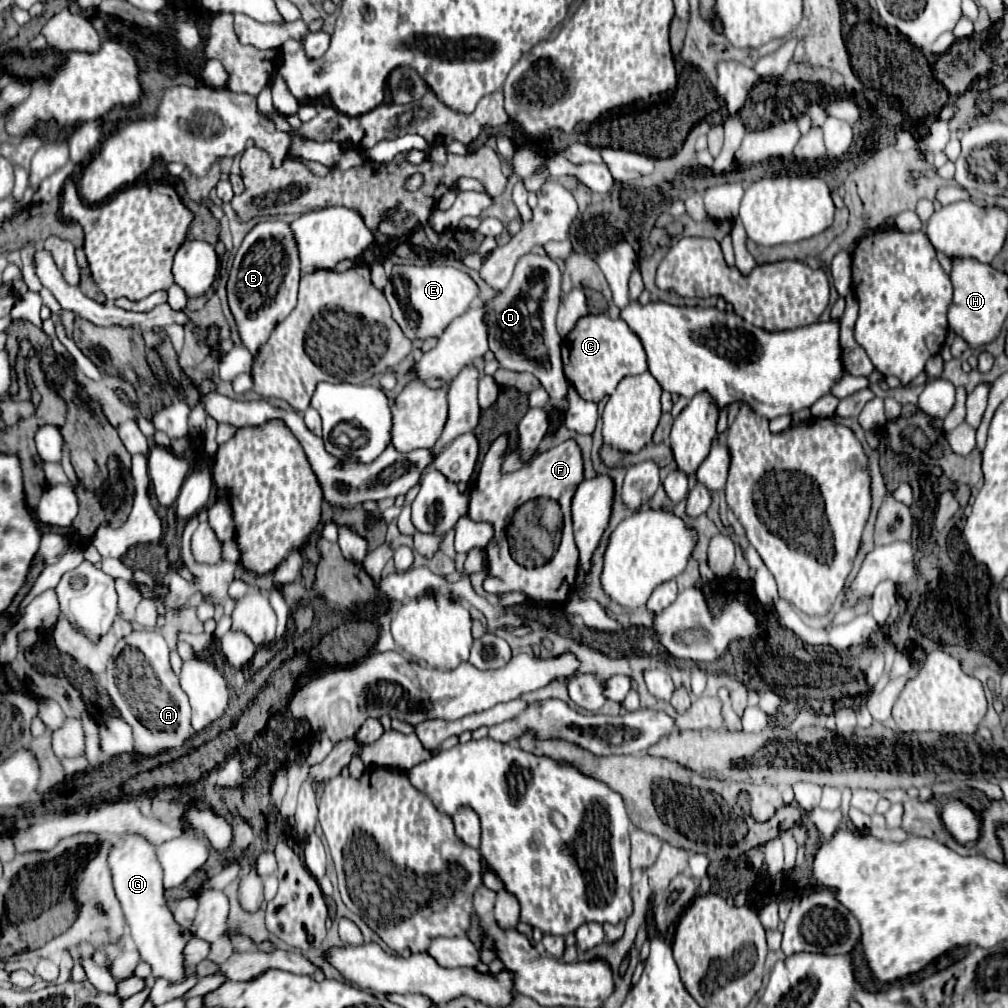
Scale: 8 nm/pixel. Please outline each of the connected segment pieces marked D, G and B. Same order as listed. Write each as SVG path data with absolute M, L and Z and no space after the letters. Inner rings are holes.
M542 253L524 255L514 269L510 285L496 299L488 301L488 305L490 305L490 313L488 313L486 321L488 321L488 327L490 327L490 349L494 351L496 359L500 361L500 367L510 369L510 371L528 371L534 377L538 377L542 387L550 395L550 401L548 401L550 411L558 417L558 423L564 423L570 401L566 399L568 383L566 383L566 377L562 373L562 359L560 359L562 337L556 333L556 311L558 311L558 305L560 305L560 271L558 271L558 265ZM538 281L544 285L540 297L536 297L534 291L532 291L532 285L538 283Z
M136 833L124 835L124 843L110 847L108 865L112 871L116 897L130 923L132 937L140 951L140 957L152 965L154 977L166 977L172 983L182 981L184 979L182 949L190 937L190 931L180 927L174 921L174 915L166 905L164 885L162 885L162 867L156 855L156 845L152 845L148 839Z
M280 219L260 221L244 237L228 279L228 303L236 317L242 345L258 353L270 333L298 303L301 266L296 239L290 231L290 223ZM262 299L262 305L260 305Z

